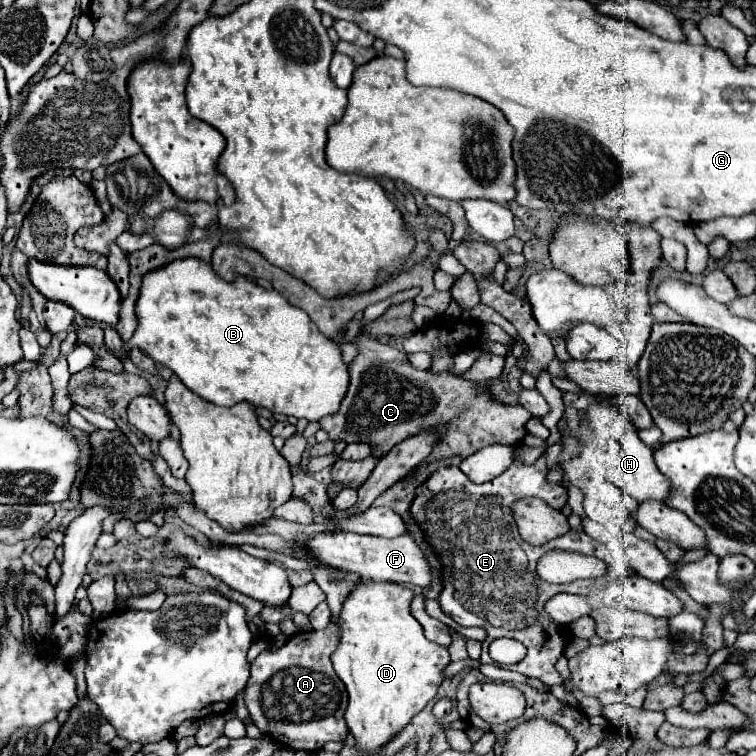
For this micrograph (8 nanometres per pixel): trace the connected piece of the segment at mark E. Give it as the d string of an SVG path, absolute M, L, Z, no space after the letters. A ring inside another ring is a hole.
M540 457L530 467L524 463L512 463L508 471L498 475L494 481L482 485L472 483L460 471L460 467L444 467L440 471L448 471L448 477L444 477L444 483L440 485L442 489L432 489L430 485L424 485L430 489L430 493L418 493L410 511L420 527L426 531L426 539L442 557L442 611L464 627L484 627L488 631L488 637L482 643L482 663L492 663L488 655L488 645L494 639L518 639L520 643L524 643L528 653L524 661L512 665L512 671L540 679L548 687L562 685L564 681L556 671L556 661L562 657L566 643L550 643L550 635L554 633L556 625L554 621L550 621L550 617L546 617L544 603L548 601L548 597L554 597L558 593L590 595L602 589L606 581L620 577L620 571L612 569L614 559L604 551L602 543L594 539L578 539L572 531L564 539L554 539L542 547L534 547L520 537L510 511L510 503L522 497L540 497L548 501L550 507L560 511L568 499L568 493L562 485L552 485L546 481L544 457ZM554 549L598 557L610 565L610 573L600 579L578 579L564 585L546 583L536 575L536 565L542 555Z

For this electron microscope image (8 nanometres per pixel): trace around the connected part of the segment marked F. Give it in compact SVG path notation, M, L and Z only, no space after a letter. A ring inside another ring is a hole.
M338 531L338 533L316 535L314 539L306 541L304 545L322 563L336 567L336 569L360 573L360 577L364 581L368 581L368 579L372 579L372 581L394 581L394 583L414 585L414 587L420 587L420 589L424 589L432 583L432 567L426 559L426 553L420 549L420 545L410 535L396 537L396 539L384 539L384 537Z

